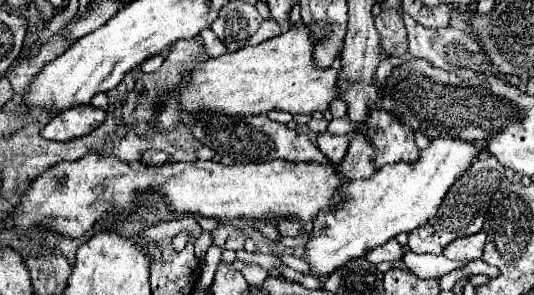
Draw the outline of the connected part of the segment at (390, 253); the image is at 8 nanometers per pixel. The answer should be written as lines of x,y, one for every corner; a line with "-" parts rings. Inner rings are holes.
396,240
386,242
384,246
378,246
376,250
370,250
366,254
366,258
372,264
380,264
380,262
400,262
402,256
404,256
404,248

